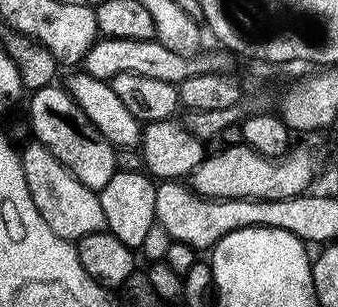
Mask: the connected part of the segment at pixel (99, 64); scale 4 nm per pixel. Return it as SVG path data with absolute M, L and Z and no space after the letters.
M102 37L92 45L92 49L88 49L84 60L84 71L85 74L107 81L116 78L120 73L140 73L140 77L156 77L156 81L168 81L177 85L193 75L227 70L225 54L222 56L214 51L205 51L196 55L181 55L158 42L157 38L136 41Z

